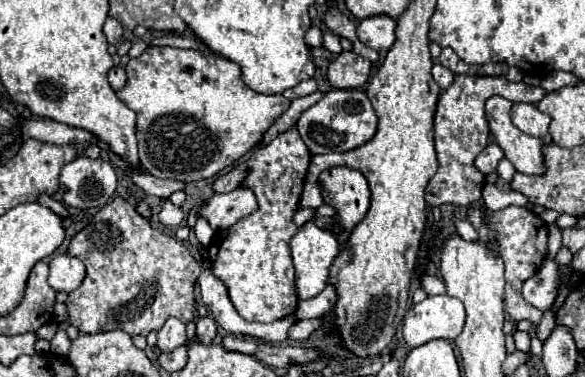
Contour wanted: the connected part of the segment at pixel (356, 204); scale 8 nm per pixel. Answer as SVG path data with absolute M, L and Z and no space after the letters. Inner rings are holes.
M331 167L319 175L319 187L323 191L323 201L337 211L333 221L341 227L341 231L333 233L333 237L343 245L355 225L369 211L369 183L357 169Z

